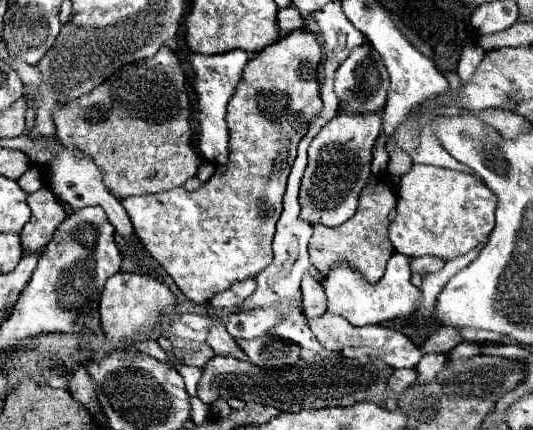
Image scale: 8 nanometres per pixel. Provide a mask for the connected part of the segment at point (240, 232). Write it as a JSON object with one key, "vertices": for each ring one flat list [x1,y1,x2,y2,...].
{"vertices":[[303,28,293,30,289,36,261,50,253,60,247,62,243,80,227,106,227,126,231,134,229,162,217,166,211,180,195,192,173,188,157,194,131,196,121,202,123,208,127,208,141,244,165,268,165,272,175,280,179,290,191,302,207,302,215,294,229,288,233,282,257,276,271,262,271,242,275,224,281,216,287,176,297,154,297,144,305,136,311,118,317,116,323,108,317,84,317,66,321,56,323,52,317,44,317,38]]}

